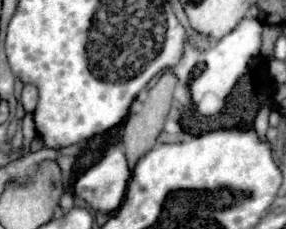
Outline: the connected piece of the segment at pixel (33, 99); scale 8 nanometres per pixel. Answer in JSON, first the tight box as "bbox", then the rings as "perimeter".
{"bbox":[21,84,39,112],"perimeter":[[[25,84],[23,88],[23,94],[21,94],[21,104],[27,112],[33,112],[35,106],[37,106],[37,100],[39,100],[39,92],[33,84]]]}

